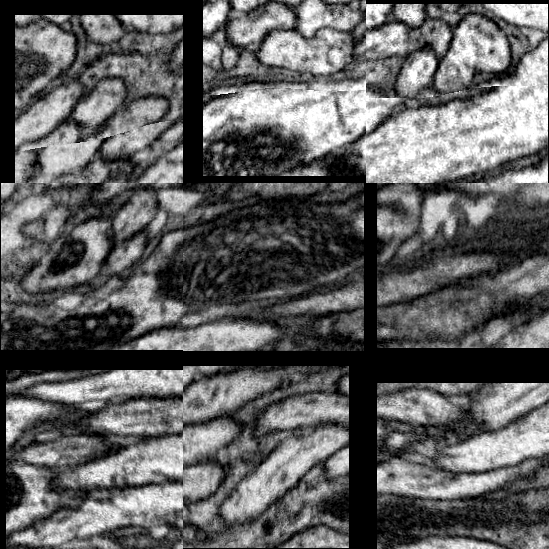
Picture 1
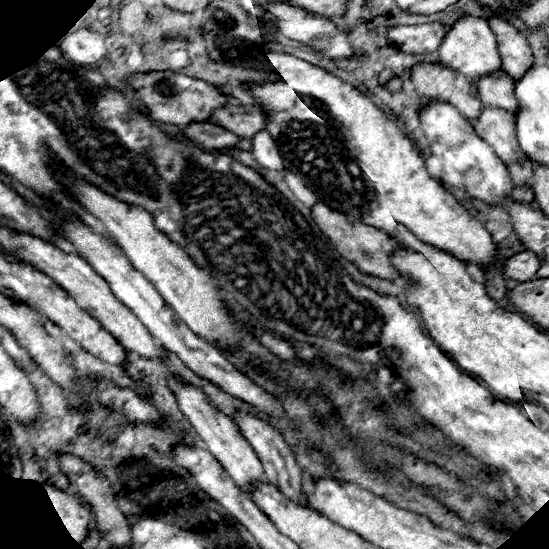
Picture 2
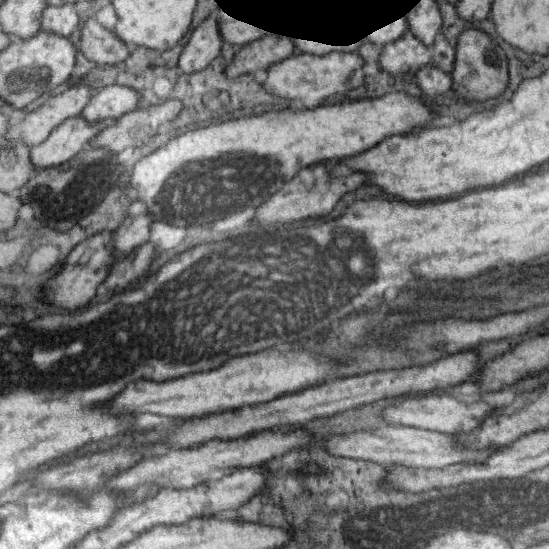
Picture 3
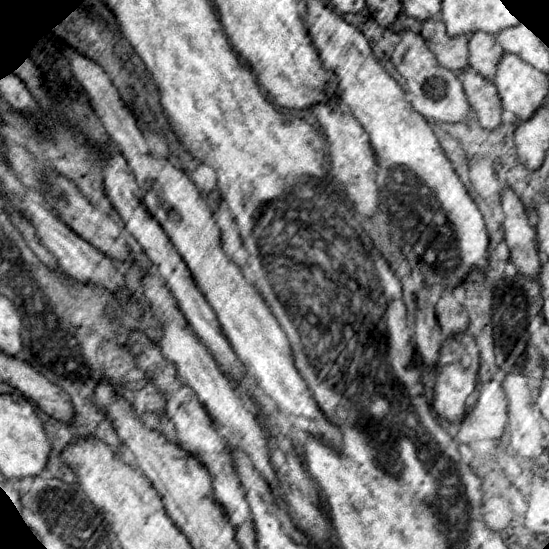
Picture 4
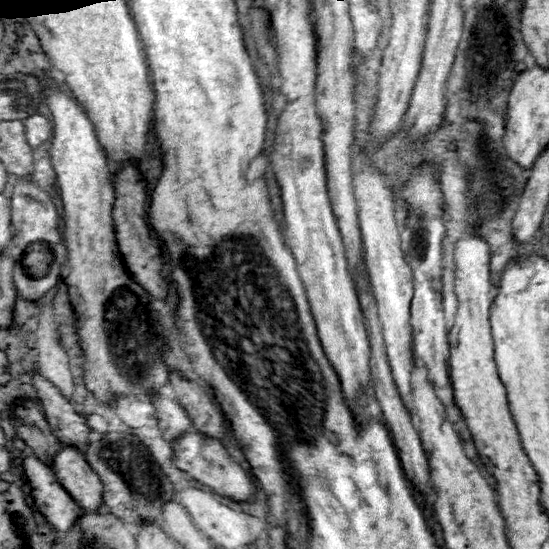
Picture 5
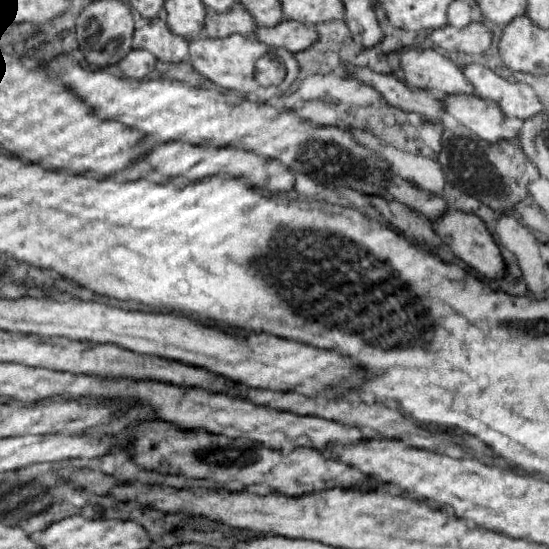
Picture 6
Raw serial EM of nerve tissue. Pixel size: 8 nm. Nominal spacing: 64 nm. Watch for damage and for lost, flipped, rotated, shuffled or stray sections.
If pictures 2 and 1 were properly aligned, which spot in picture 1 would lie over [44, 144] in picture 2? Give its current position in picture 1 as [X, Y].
[46, 389]

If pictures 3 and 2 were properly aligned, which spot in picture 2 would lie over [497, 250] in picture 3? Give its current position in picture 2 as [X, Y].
[448, 430]

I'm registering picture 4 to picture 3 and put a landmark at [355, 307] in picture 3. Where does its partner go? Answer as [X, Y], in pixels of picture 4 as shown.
[241, 220]

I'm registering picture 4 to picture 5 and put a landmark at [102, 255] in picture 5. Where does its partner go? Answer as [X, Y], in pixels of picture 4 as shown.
[384, 129]

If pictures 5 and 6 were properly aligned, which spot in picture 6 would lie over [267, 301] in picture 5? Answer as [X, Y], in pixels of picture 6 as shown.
[306, 299]

